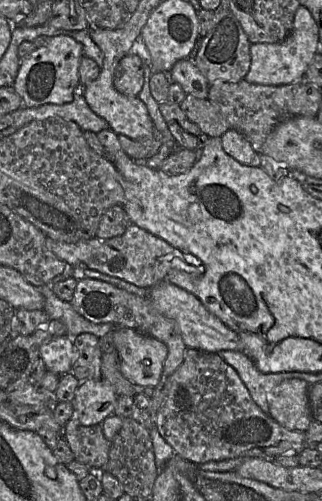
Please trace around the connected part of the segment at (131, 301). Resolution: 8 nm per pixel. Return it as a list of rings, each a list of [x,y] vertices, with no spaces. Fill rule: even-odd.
[[[84,277],[79,279],[74,297],[70,303],[80,315],[93,323],[111,323],[115,327],[131,328],[164,343],[167,347],[167,356],[164,361],[163,376],[170,377],[182,364],[187,346],[176,323],[157,311],[146,297],[129,293],[99,279]]]

